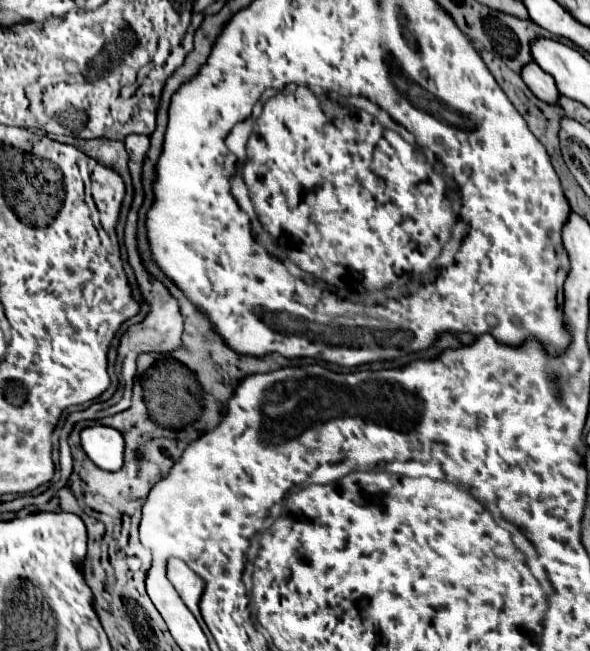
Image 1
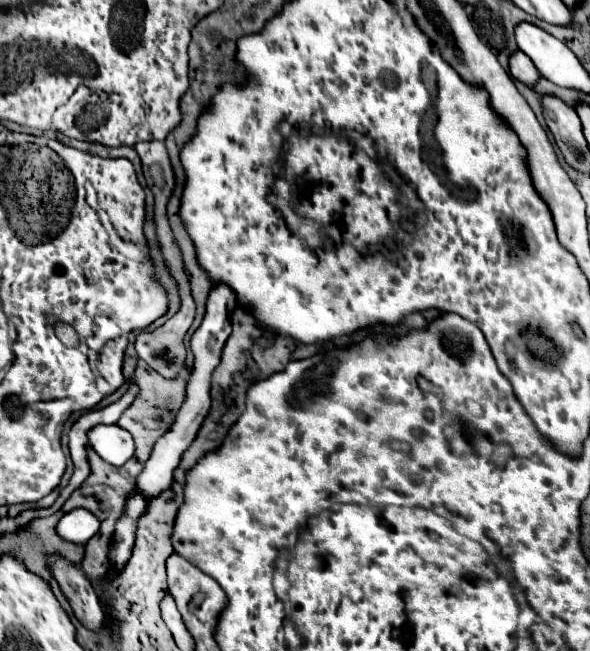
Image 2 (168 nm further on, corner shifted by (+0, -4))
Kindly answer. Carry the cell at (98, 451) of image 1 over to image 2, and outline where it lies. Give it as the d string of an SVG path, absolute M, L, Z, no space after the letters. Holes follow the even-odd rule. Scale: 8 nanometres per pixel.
M98 425L88 431L92 449L110 465L120 467L134 455L134 439L118 425Z

